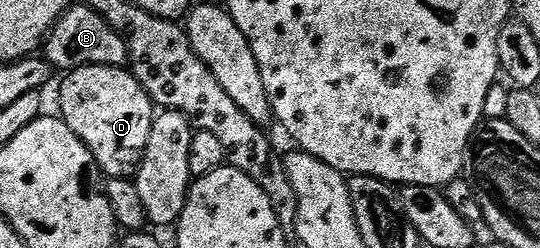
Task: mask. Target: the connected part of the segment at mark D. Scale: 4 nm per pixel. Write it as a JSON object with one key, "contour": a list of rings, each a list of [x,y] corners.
{"contour":[[[86,64],[75,68],[62,77],[63,85],[59,88],[58,115],[85,142],[85,146],[93,154],[95,168],[104,172],[104,177],[126,176],[134,177],[142,162],[149,142],[149,130],[157,115],[156,105],[151,103],[151,96],[137,82],[137,78],[126,67],[93,66]]]}

